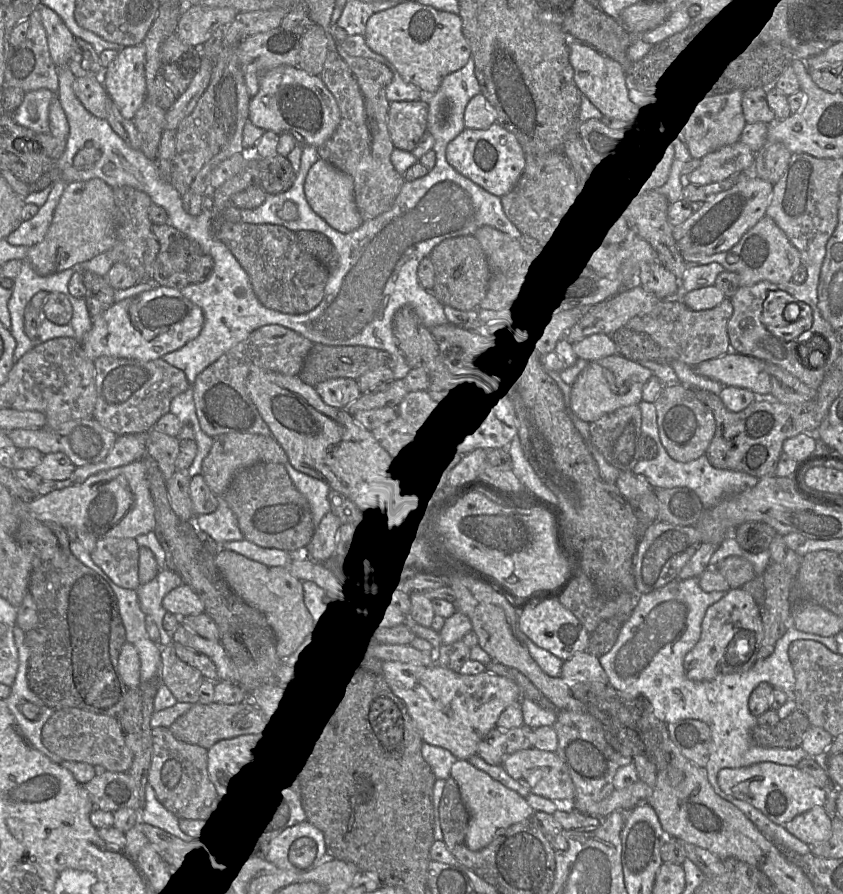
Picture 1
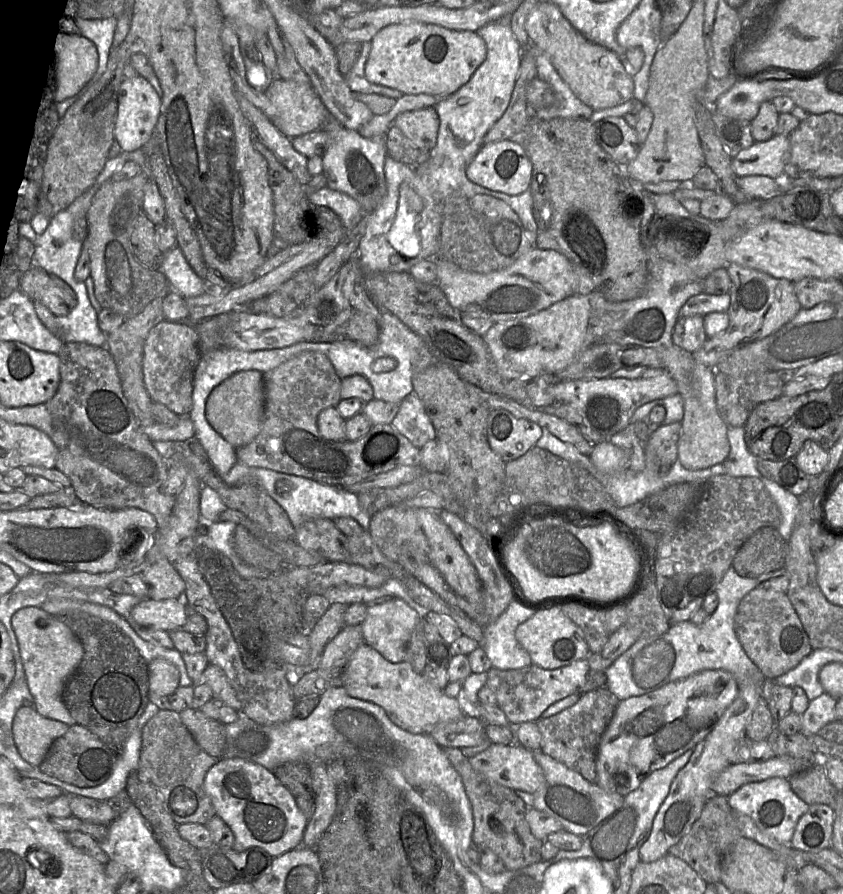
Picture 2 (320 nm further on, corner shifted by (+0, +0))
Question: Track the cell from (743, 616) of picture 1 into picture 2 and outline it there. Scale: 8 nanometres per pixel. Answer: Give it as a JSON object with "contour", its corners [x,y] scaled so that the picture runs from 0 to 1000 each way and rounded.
{"contour":[[[834,749],[771,775],[735,784],[711,831],[706,876],[721,887],[744,890],[776,862],[790,858],[835,828],[873,782],[875,774],[875,763],[866,752]]]}

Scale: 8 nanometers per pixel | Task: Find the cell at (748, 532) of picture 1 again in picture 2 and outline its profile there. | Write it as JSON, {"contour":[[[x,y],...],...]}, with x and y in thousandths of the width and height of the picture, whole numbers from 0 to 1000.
{"contour":[[[905,589],[897,594],[873,619],[868,633],[881,645],[898,647],[931,633],[936,605],[924,593]]]}

